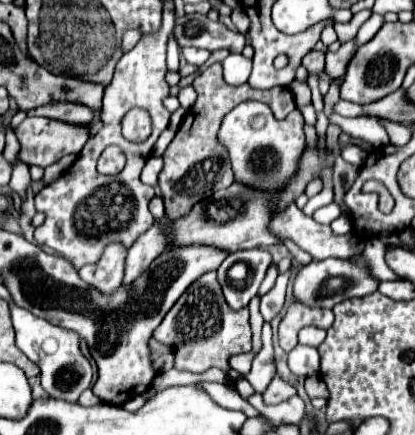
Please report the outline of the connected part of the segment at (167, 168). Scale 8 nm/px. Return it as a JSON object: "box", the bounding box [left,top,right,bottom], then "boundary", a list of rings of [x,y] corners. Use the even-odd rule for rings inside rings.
{"box":[158,62,296,218],"boundary":[[[216,62],[208,66],[204,72],[200,72],[194,78],[194,90],[198,94],[194,106],[188,110],[180,130],[176,132],[174,140],[164,152],[164,168],[158,176],[158,188],[162,192],[164,208],[168,218],[182,218],[186,216],[194,202],[200,202],[202,198],[208,198],[214,190],[226,188],[234,182],[234,172],[230,166],[230,156],[226,154],[226,148],[218,144],[218,130],[222,124],[222,118],[240,102],[246,100],[258,100],[270,106],[274,118],[282,120],[286,118],[296,104],[292,104],[292,92],[284,86],[276,86],[270,90],[256,90],[250,84],[242,86],[230,86],[222,78],[222,66]]]}

